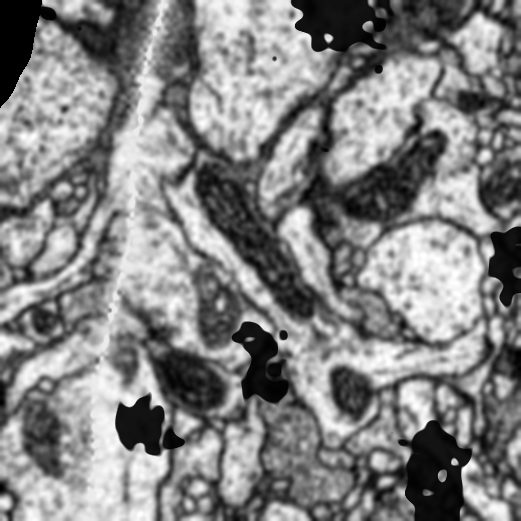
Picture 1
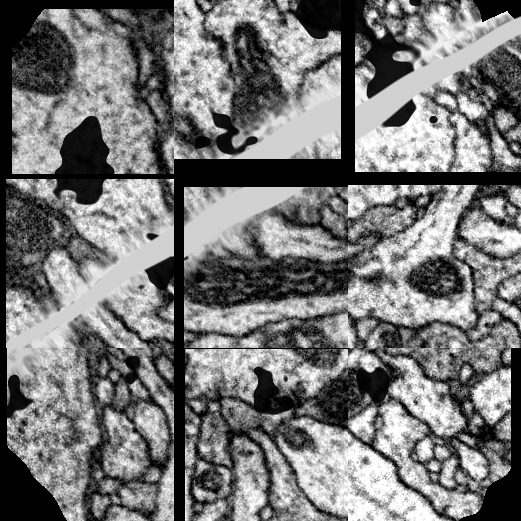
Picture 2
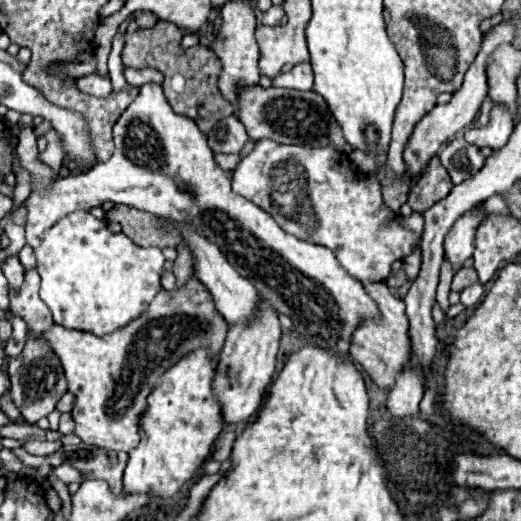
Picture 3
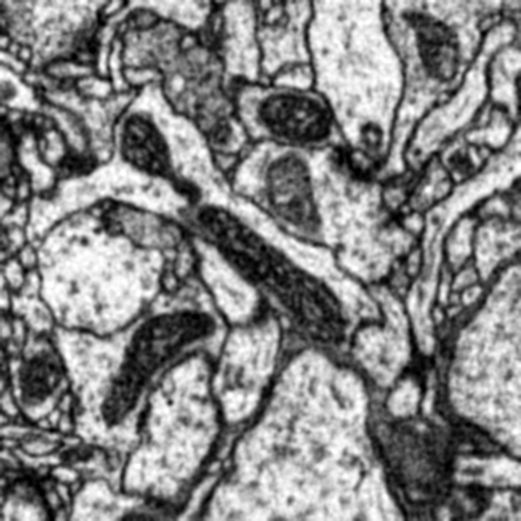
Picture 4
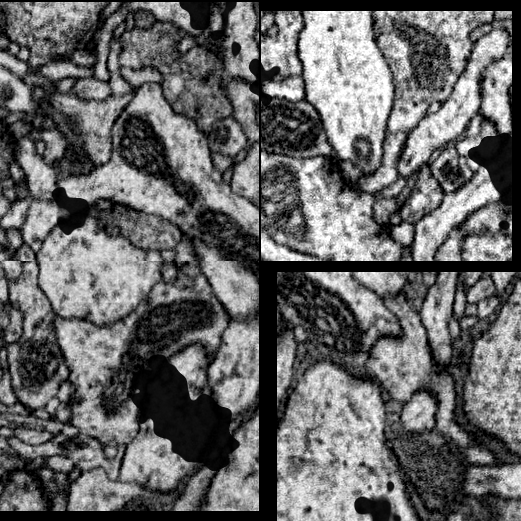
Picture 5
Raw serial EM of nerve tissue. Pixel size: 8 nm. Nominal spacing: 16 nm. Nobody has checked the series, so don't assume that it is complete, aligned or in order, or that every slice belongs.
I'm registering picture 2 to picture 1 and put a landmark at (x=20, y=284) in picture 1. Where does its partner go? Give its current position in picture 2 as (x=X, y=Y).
(x=162, y=479)

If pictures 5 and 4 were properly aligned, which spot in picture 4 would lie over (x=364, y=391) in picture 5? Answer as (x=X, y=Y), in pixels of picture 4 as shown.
(x=348, y=380)

